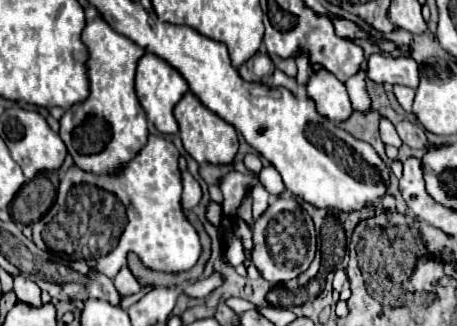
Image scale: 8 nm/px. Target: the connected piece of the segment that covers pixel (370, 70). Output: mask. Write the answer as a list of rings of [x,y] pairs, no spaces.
[[[372,53],[366,61],[366,77],[374,83],[400,83],[412,89],[418,87],[418,63],[412,57],[386,57]]]

